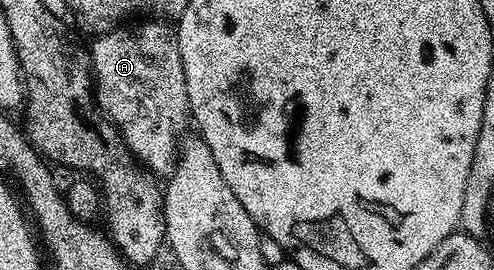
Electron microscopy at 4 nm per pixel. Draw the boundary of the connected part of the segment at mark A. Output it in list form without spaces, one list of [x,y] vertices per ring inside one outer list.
[[[149,18],[113,28],[96,37],[92,44],[91,67],[98,108],[117,127],[138,164],[154,177],[168,177],[179,163],[179,145],[186,135],[185,127],[191,124],[176,27],[160,18]]]

